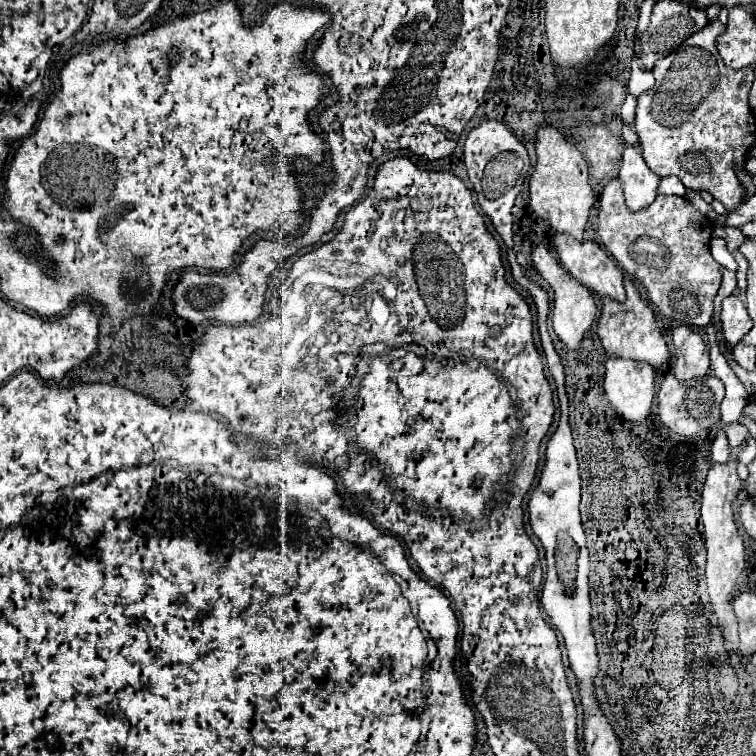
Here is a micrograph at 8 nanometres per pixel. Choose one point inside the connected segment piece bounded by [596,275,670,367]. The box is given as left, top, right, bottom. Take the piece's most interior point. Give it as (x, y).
(629, 330)

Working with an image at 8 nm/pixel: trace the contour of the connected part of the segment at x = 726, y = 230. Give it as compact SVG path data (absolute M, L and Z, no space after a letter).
M714 225L714 237L724 239L730 253L734 253L740 247L740 243L744 243L744 235L740 235L738 227L720 227L720 225Z

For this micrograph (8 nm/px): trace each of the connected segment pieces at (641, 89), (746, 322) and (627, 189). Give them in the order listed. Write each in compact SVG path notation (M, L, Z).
M635 54L632 58L631 76L628 82L629 93L634 95L635 98L650 90L655 84L652 72L641 69L638 65L638 60L638 55Z
M730 295L722 301L722 329L724 339L734 347L752 329L752 319L738 295Z
M640 147L624 149L624 159L618 177L622 181L624 199L630 211L640 211L658 197L660 179L644 163Z

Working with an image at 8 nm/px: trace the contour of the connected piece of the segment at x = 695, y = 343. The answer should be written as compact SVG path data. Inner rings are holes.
M680 325L672 331L672 341L674 341L674 359L670 367L678 381L686 381L708 373L710 353L698 333L694 333L688 325Z

